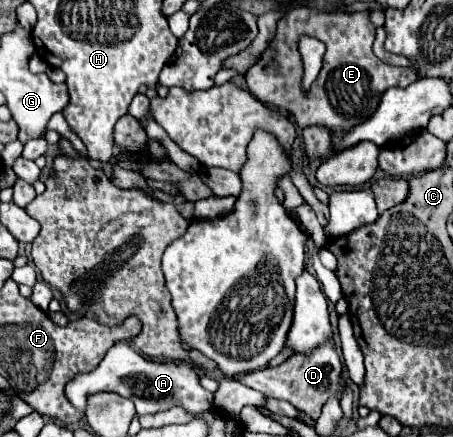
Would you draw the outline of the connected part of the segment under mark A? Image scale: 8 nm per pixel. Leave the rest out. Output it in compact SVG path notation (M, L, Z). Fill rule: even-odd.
M116 342L100 362L98 370L92 370L88 374L78 374L72 382L68 382L68 388L66 388L68 400L78 410L84 410L86 396L92 392L116 392L132 400L138 414L156 414L156 412L164 412L174 406L180 406L184 408L184 412L196 416L196 414L212 412L216 408L214 394L202 388L200 376L196 374L192 364L148 360L142 354L138 354L128 342Z

